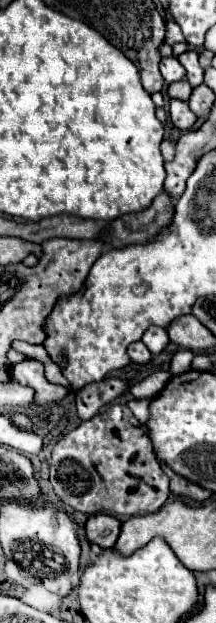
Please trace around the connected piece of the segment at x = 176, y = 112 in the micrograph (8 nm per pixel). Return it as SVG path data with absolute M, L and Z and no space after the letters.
M171 99L171 103L169 103L169 117L177 129L191 129L193 123L197 121L197 117L189 109L189 105L185 101L177 101L177 99Z

